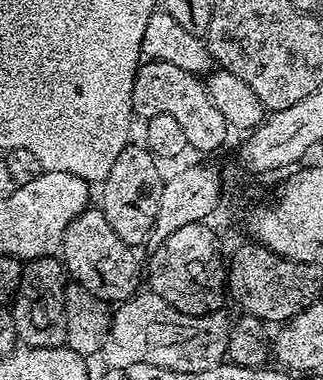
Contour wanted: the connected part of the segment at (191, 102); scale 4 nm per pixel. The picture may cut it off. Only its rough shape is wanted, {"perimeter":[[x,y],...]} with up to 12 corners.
{"perimeter":[[166,61],[136,70],[137,116],[174,117],[189,148],[230,134],[205,80]]}

